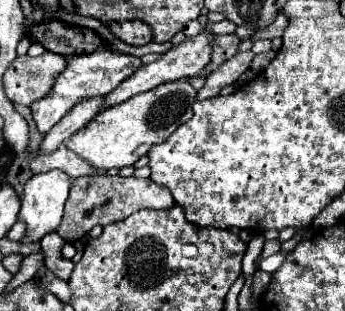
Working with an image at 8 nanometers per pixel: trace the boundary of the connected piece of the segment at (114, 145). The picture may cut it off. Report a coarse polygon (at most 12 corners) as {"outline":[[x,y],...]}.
{"outline":[[169,81],[99,113],[67,147],[99,171],[133,165],[193,117]]}

